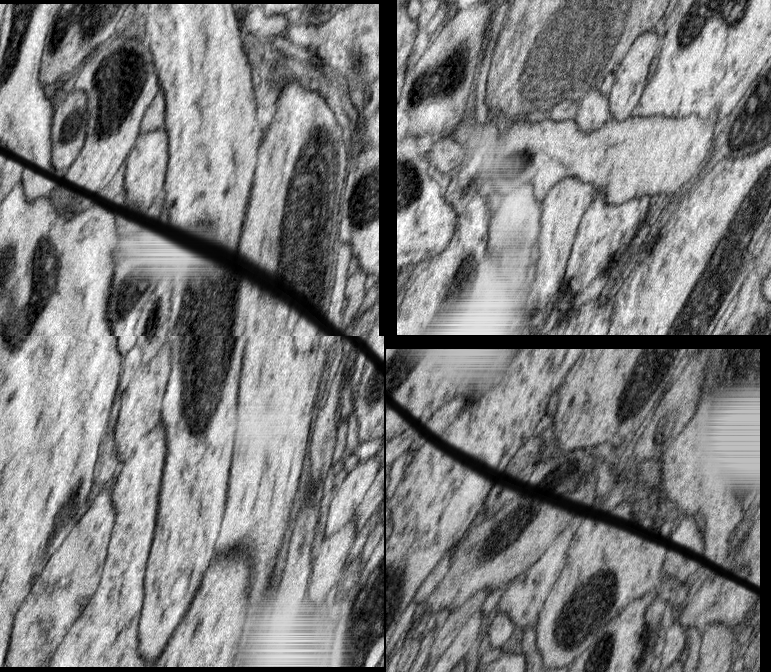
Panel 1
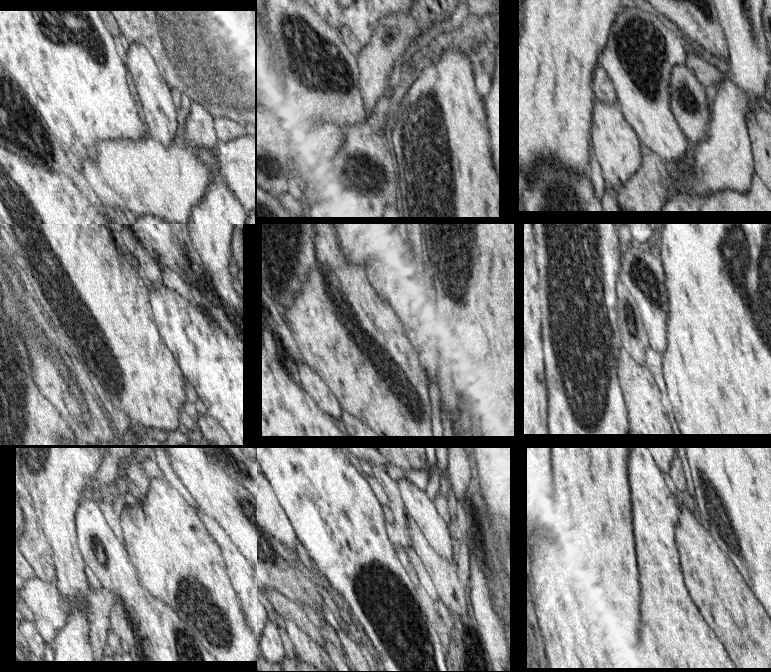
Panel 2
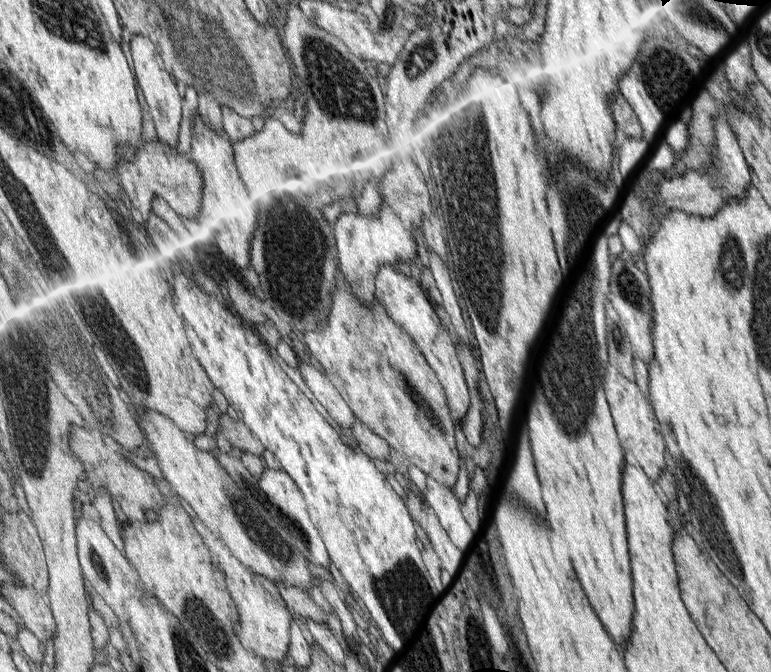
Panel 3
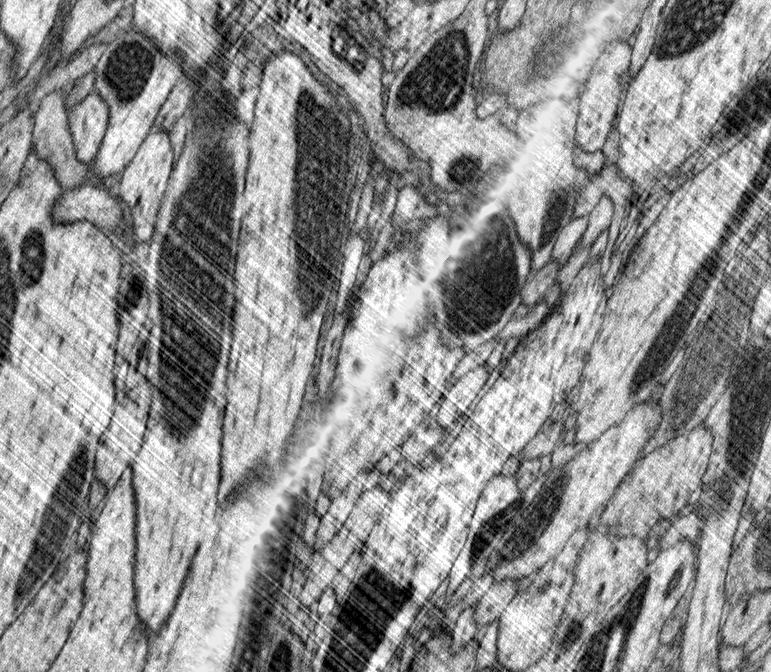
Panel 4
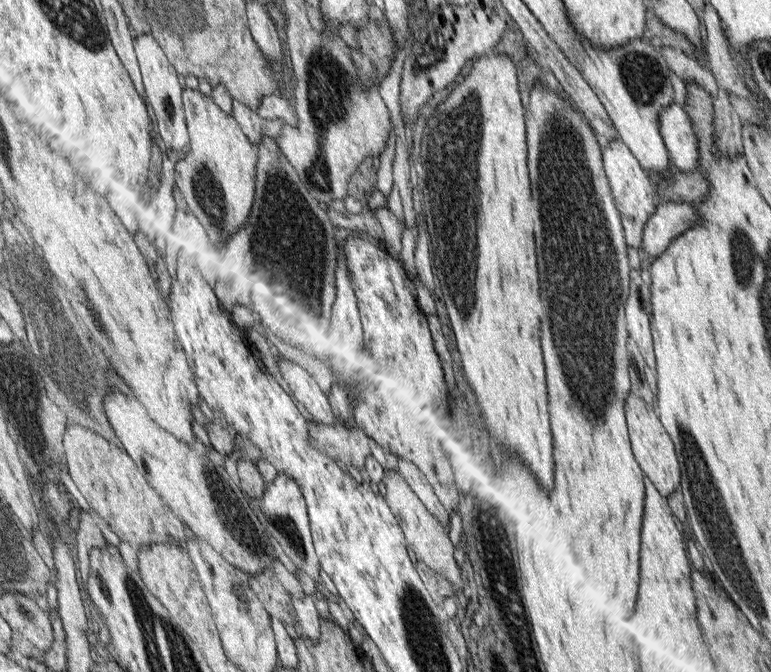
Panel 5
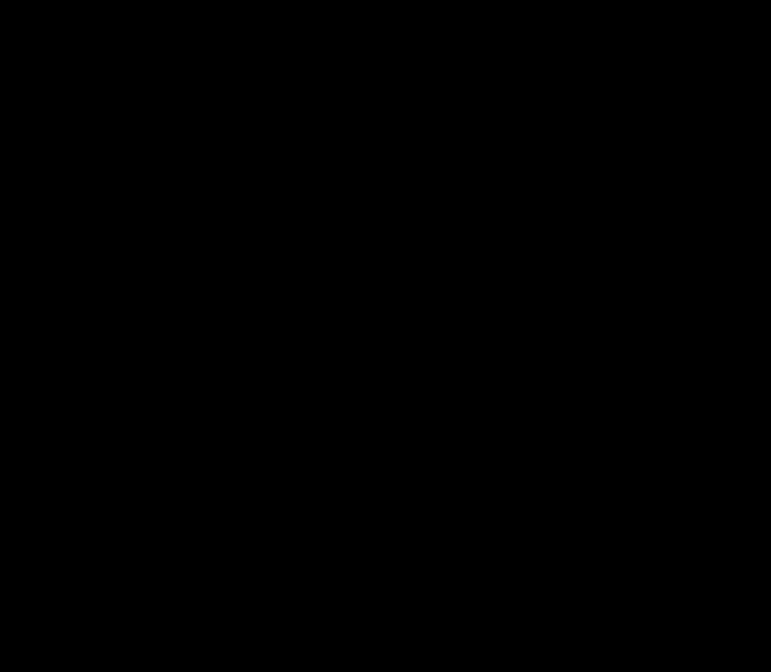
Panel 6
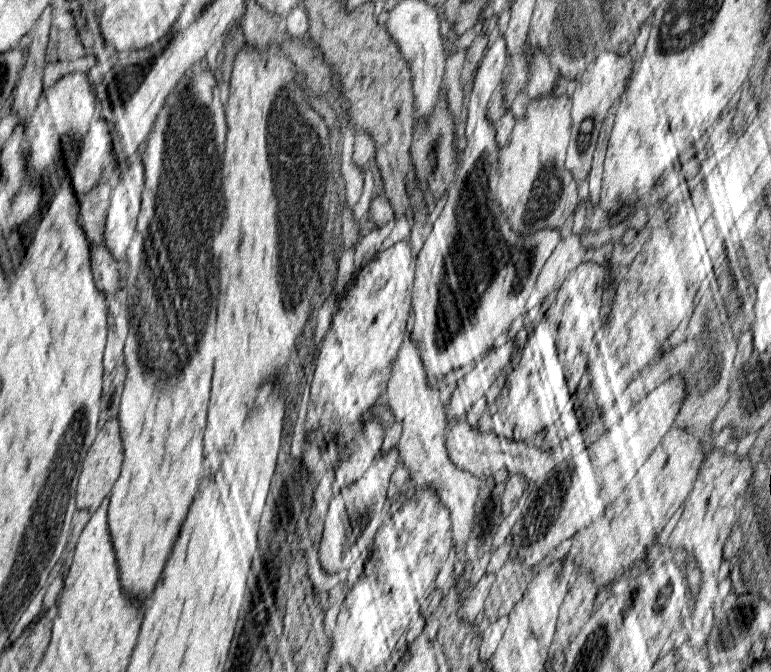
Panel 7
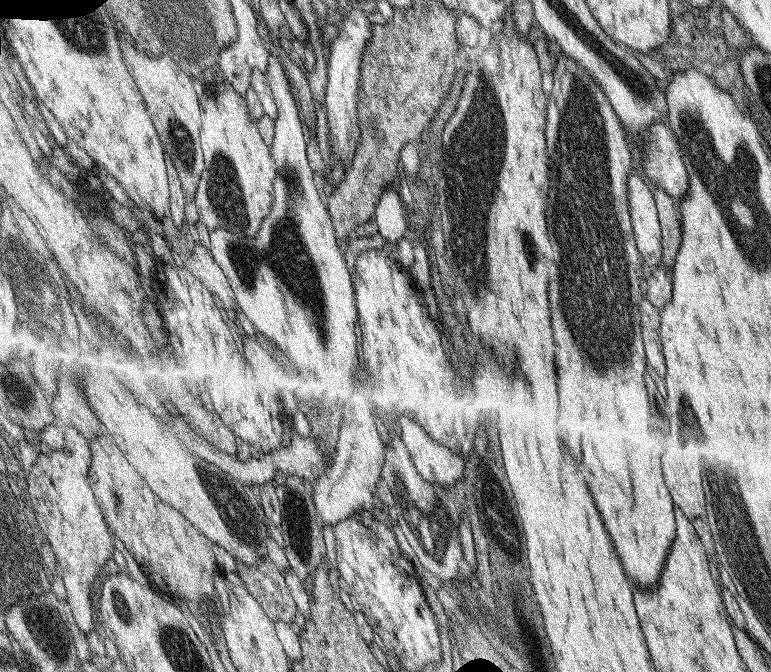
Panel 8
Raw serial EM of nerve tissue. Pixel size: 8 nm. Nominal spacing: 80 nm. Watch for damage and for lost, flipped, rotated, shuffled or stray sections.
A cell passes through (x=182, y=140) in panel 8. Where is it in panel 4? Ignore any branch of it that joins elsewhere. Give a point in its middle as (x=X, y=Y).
(x=595, y=111)

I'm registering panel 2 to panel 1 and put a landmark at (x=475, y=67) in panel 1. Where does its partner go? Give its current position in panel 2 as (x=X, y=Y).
(x=281, y=46)

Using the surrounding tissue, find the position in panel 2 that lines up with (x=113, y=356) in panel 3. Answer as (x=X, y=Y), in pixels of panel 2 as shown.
(x=89, y=358)

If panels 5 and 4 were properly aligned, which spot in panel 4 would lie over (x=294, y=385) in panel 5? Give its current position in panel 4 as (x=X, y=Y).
(x=478, y=388)

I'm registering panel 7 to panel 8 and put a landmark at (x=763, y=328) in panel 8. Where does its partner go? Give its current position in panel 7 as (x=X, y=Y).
(x=0, y=329)

